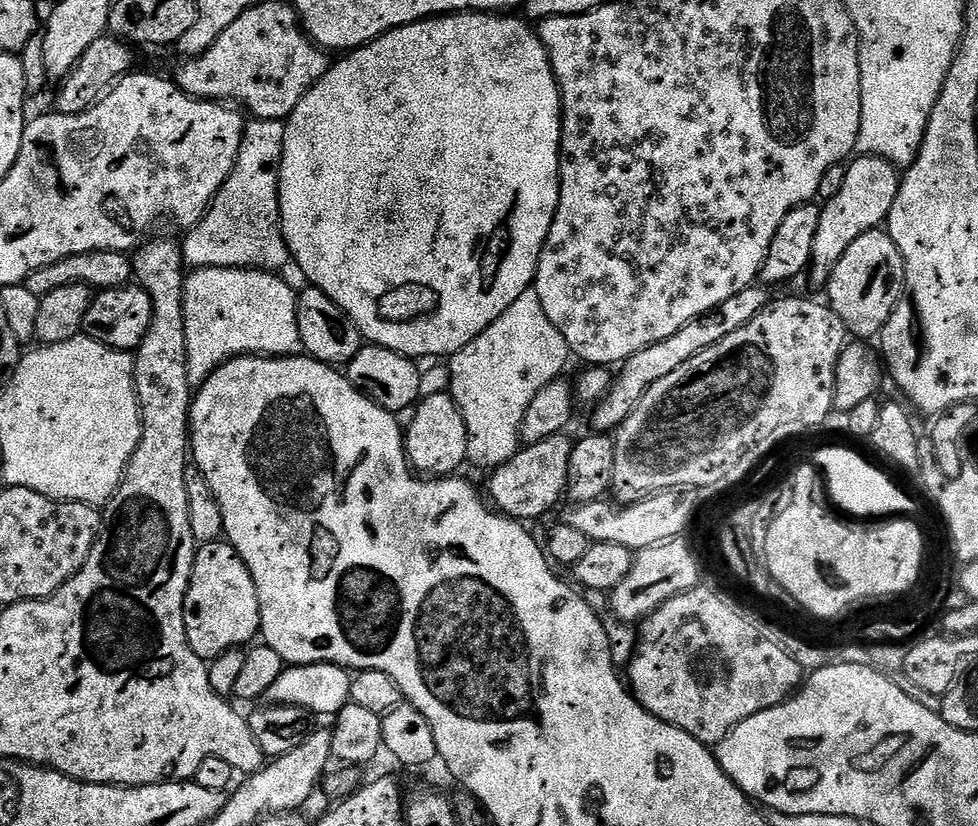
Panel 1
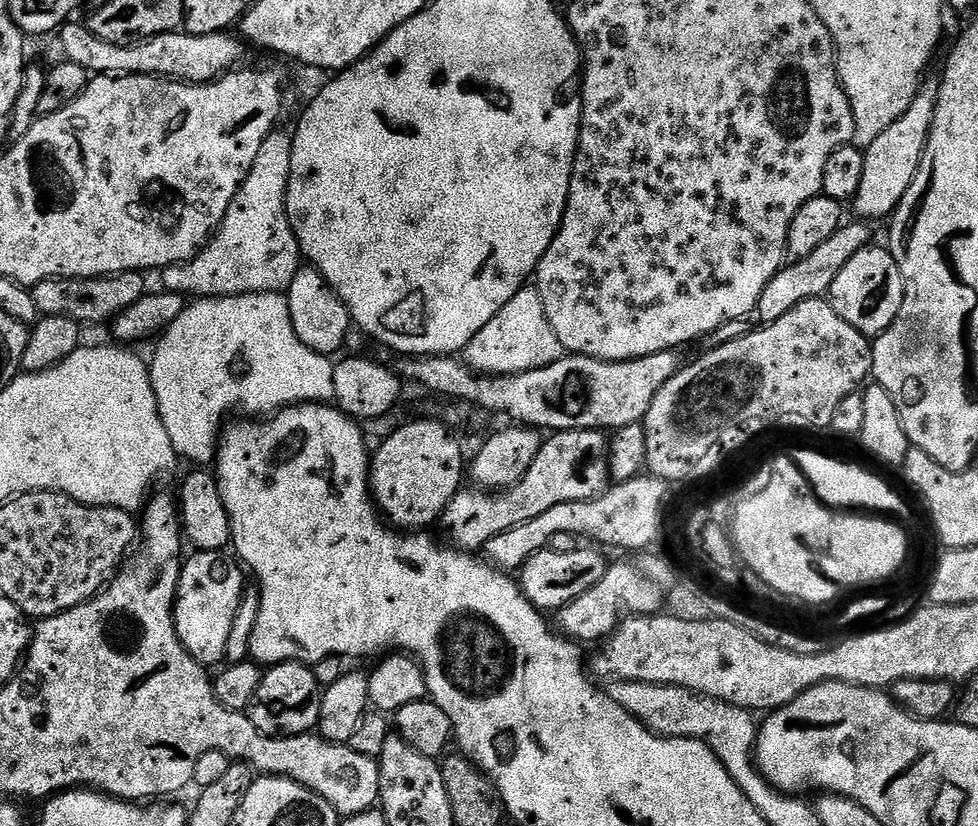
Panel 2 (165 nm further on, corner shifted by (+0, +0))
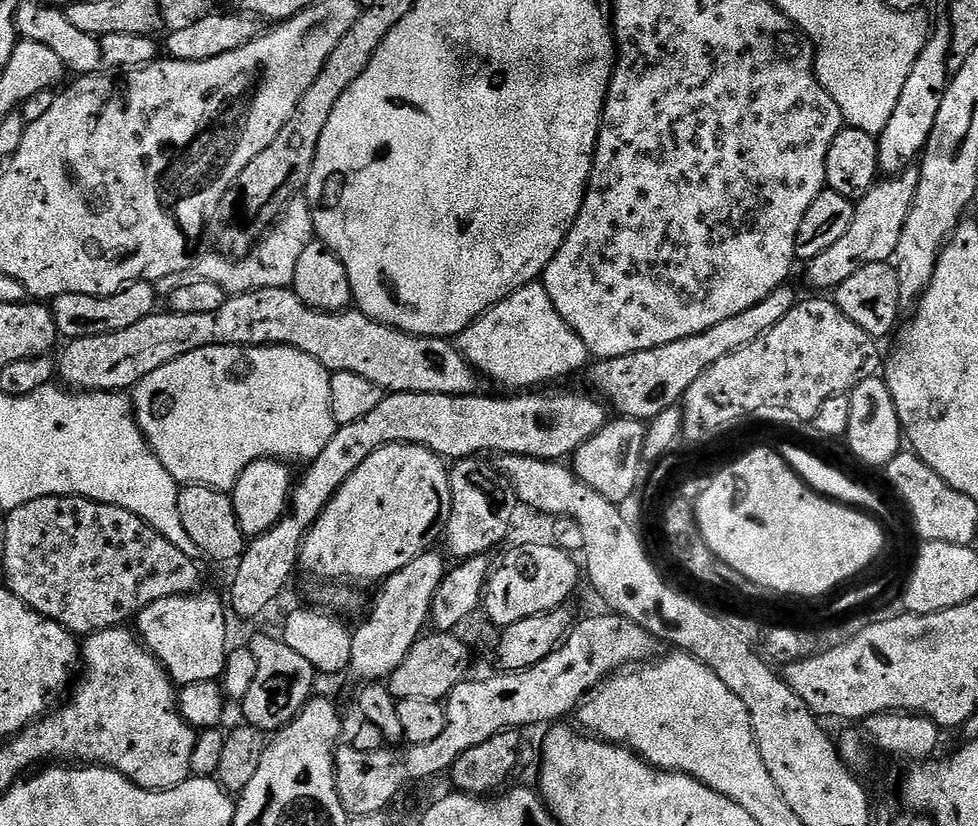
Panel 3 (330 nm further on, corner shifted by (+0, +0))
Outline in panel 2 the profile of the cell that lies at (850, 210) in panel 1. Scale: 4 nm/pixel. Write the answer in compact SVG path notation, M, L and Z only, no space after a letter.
M935 83L927 84L917 91L910 107L904 109L890 126L886 126L878 138L867 141L863 149L862 186L858 186L854 207L864 220L891 217L902 202L906 190L910 190L910 182L914 182L916 171L920 169L920 160L924 157L924 148L928 145L932 119L936 113L936 99L940 93Z

